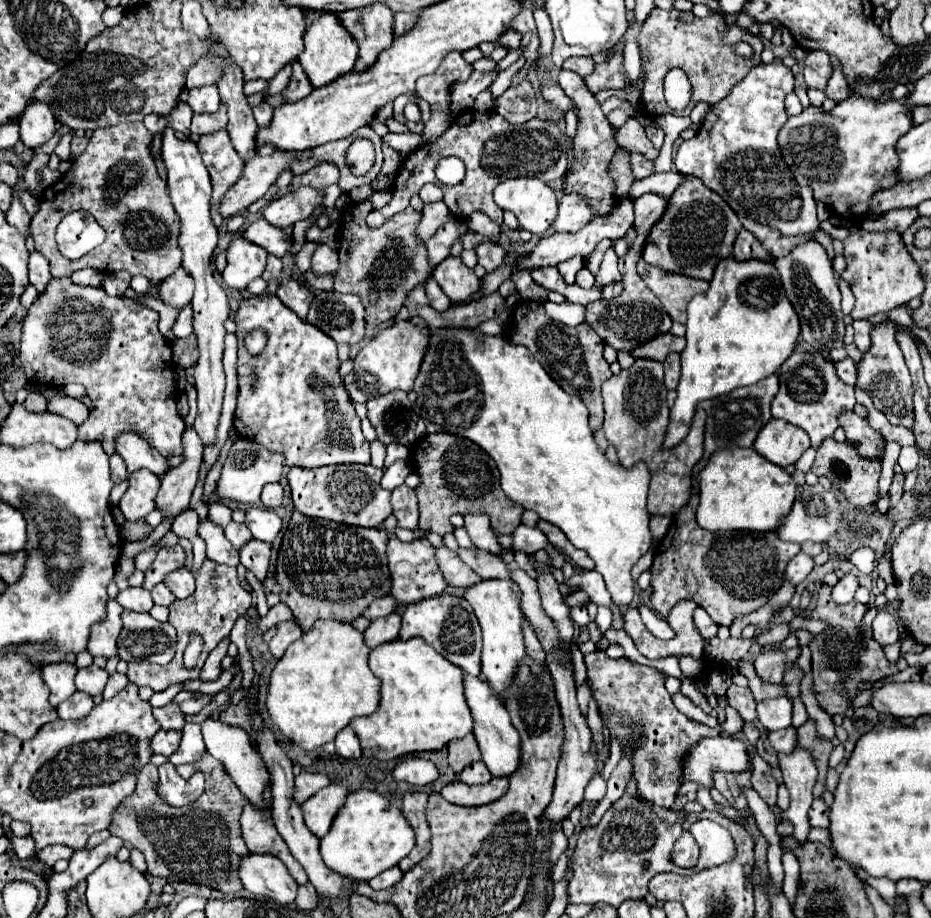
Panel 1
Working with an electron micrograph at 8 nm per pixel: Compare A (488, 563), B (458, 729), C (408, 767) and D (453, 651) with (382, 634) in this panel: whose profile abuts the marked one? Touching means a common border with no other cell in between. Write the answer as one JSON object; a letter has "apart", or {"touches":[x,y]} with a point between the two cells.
{"A":"apart","B":{"touches":[384,643]},"C":"apart","D":{"touches":[400,625]}}

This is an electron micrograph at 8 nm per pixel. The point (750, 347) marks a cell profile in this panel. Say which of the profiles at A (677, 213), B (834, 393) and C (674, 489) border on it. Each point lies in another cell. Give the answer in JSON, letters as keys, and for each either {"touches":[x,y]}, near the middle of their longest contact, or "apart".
{"A":{"touches":[717,264]},"B":{"touches":[786,359]},"C":{"touches":[667,428]}}

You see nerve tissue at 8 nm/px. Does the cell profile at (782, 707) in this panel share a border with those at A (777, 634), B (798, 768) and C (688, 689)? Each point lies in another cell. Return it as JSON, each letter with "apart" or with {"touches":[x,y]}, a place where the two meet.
{"A":"apart","B":"apart","C":"apart"}

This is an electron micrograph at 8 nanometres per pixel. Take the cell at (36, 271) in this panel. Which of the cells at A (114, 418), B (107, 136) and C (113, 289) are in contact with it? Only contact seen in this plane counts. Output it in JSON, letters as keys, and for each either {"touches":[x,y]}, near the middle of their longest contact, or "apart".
{"A":{"touches":[45,288]},"B":{"touches":[47,261]},"C":"apart"}

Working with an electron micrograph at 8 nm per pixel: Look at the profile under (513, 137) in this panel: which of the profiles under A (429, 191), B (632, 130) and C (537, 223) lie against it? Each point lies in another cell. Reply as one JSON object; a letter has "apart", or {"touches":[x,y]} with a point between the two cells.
{"A":{"touches":[437,185]},"B":"apart","C":{"touches":[513,178]}}

